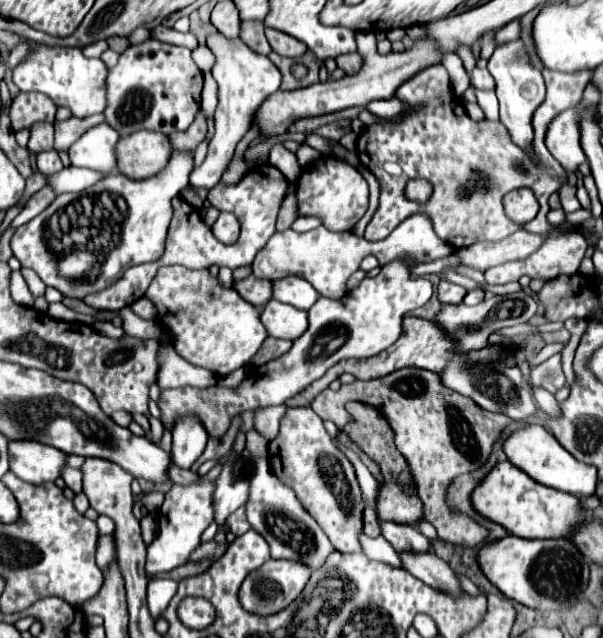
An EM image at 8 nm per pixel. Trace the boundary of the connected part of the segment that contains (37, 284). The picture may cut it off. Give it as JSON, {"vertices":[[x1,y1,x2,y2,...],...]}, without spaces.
{"vertices":[[22,268,22,276,24,276,24,280,26,280,26,284,28,284,28,288,30,288,30,292,32,292,32,298,36,300,36,298,40,298,40,296,44,296,44,290,46,290,46,284,34,274,34,270,28,270,28,268]]}

